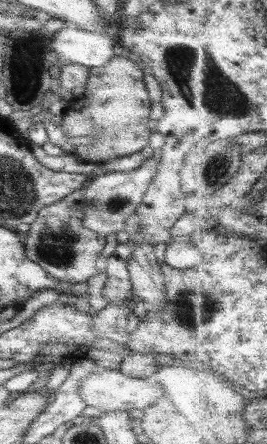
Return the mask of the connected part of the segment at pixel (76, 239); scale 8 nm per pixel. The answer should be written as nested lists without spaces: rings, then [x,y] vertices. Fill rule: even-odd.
[[[77,189],[60,201],[43,207],[37,213],[37,218],[29,224],[27,233],[21,236],[21,241],[27,259],[37,263],[48,275],[58,281],[84,286],[85,281],[98,273],[95,263],[105,239],[80,225],[83,214],[81,197],[82,189]]]

